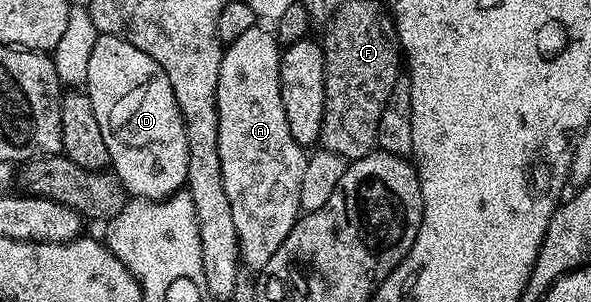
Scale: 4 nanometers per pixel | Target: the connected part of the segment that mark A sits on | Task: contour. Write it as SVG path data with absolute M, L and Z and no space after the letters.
M262 27L245 31L239 39L226 44L221 54L219 83L217 84L217 142L219 163L223 175L223 191L231 203L231 216L235 218L235 231L246 270L260 271L271 263L271 255L279 251L279 243L287 239L291 227L302 216L299 186L303 183L306 150L291 139L287 127L287 111L283 111L281 94L282 46L276 36Z

